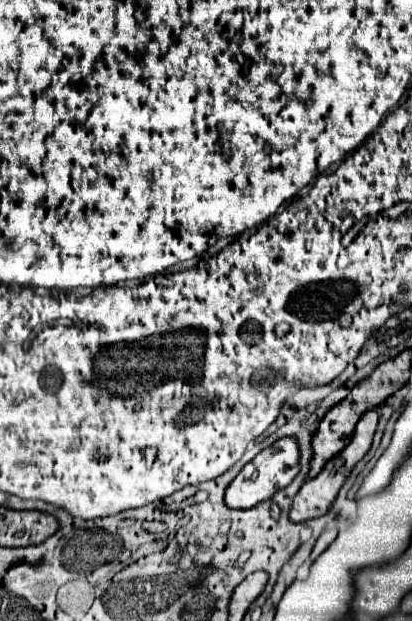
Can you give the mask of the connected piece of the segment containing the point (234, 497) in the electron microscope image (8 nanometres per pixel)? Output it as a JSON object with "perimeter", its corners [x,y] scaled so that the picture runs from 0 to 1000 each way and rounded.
{"perimeter":[[[714,702],[680,705],[660,718],[641,721],[617,741],[607,741],[583,763],[563,773],[563,779],[549,789],[549,815],[553,818],[612,818],[641,805],[655,805],[675,789],[694,786],[699,776],[718,770],[728,757],[728,721],[723,709]]]}

